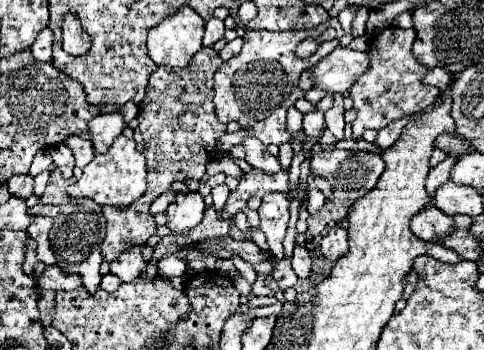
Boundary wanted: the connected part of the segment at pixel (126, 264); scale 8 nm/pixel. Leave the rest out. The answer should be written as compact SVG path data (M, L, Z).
M146 245L128 249L116 261L110 263L110 273L120 277L120 281L136 281L150 263L150 259L152 259L152 249Z

